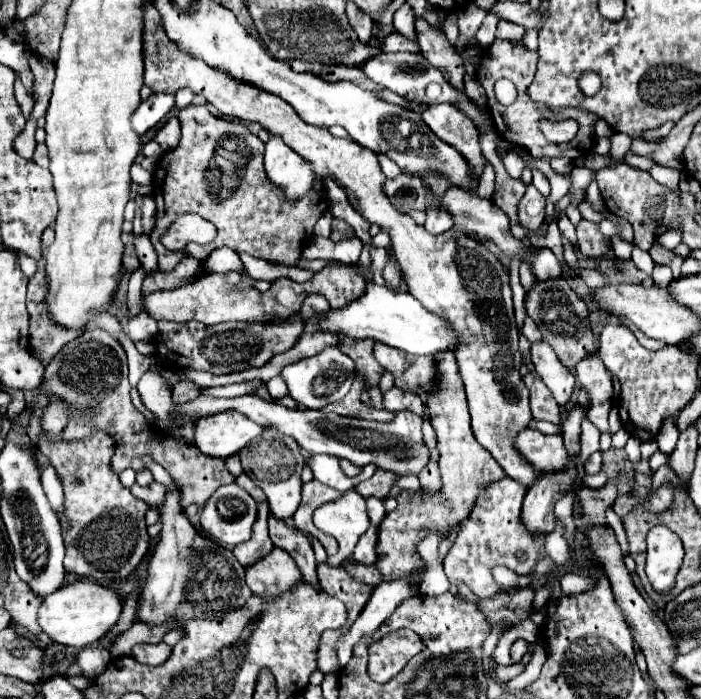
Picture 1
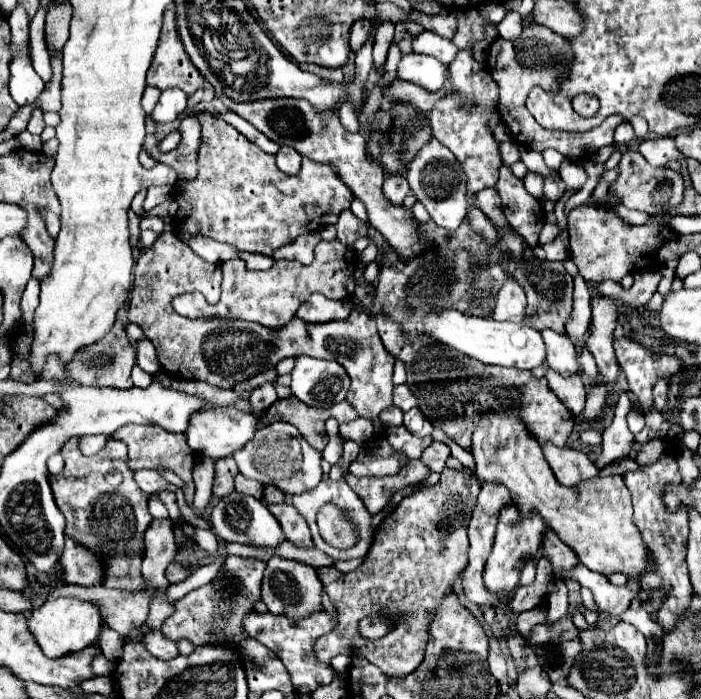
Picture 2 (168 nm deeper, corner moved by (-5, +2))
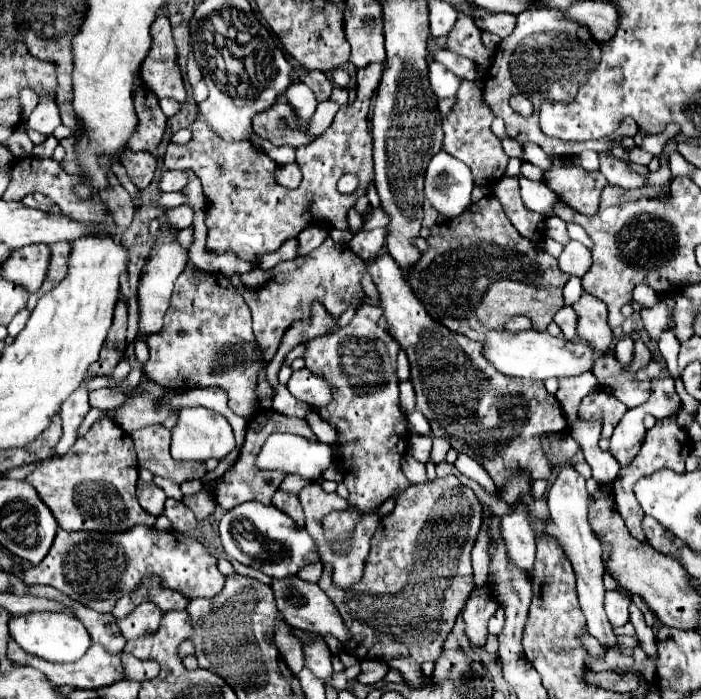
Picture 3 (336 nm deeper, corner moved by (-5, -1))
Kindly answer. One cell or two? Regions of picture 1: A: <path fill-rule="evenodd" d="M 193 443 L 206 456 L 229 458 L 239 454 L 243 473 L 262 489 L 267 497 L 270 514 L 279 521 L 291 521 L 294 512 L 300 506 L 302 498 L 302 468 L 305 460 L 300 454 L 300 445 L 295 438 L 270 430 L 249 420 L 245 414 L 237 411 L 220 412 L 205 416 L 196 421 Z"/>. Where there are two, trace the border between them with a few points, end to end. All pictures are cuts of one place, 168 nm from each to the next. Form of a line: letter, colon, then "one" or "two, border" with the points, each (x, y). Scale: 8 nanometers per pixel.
A: two, border (266, 429), (260, 436), (251, 440), (239, 453)

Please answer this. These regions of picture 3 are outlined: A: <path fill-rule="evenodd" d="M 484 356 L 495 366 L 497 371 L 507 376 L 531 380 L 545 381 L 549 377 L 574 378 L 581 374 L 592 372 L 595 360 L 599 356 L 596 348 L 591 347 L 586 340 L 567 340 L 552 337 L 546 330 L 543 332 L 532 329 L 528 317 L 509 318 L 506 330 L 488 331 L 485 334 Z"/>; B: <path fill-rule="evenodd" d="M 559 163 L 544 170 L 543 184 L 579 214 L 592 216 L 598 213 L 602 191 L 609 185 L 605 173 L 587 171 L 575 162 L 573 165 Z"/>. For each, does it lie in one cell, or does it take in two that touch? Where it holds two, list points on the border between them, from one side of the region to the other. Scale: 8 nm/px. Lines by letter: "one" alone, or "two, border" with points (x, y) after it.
A: two, border (532, 329), (515, 333), (506, 330)
B: one

